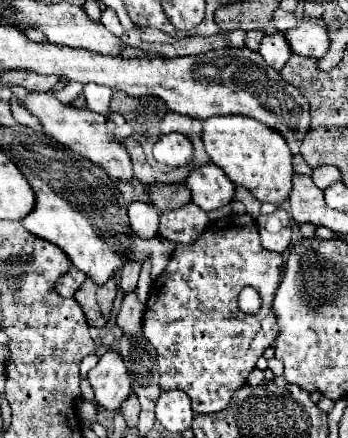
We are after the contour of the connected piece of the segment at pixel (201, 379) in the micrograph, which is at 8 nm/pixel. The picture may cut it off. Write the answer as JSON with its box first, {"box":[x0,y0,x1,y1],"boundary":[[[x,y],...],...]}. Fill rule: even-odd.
{"box":[143,213,283,413],"boundary":[[[247,213],[231,215],[211,223],[191,245],[177,243],[167,269],[155,279],[151,287],[143,317],[143,337],[149,339],[157,351],[161,389],[183,389],[191,397],[195,413],[223,411],[229,405],[233,393],[245,385],[257,359],[267,347],[273,345],[275,335],[279,333],[271,303],[281,281],[281,271],[283,257],[279,253],[267,251],[261,245],[257,223]],[[245,285],[251,285],[261,293],[263,305],[255,315],[245,315],[237,307],[237,295]]]}

